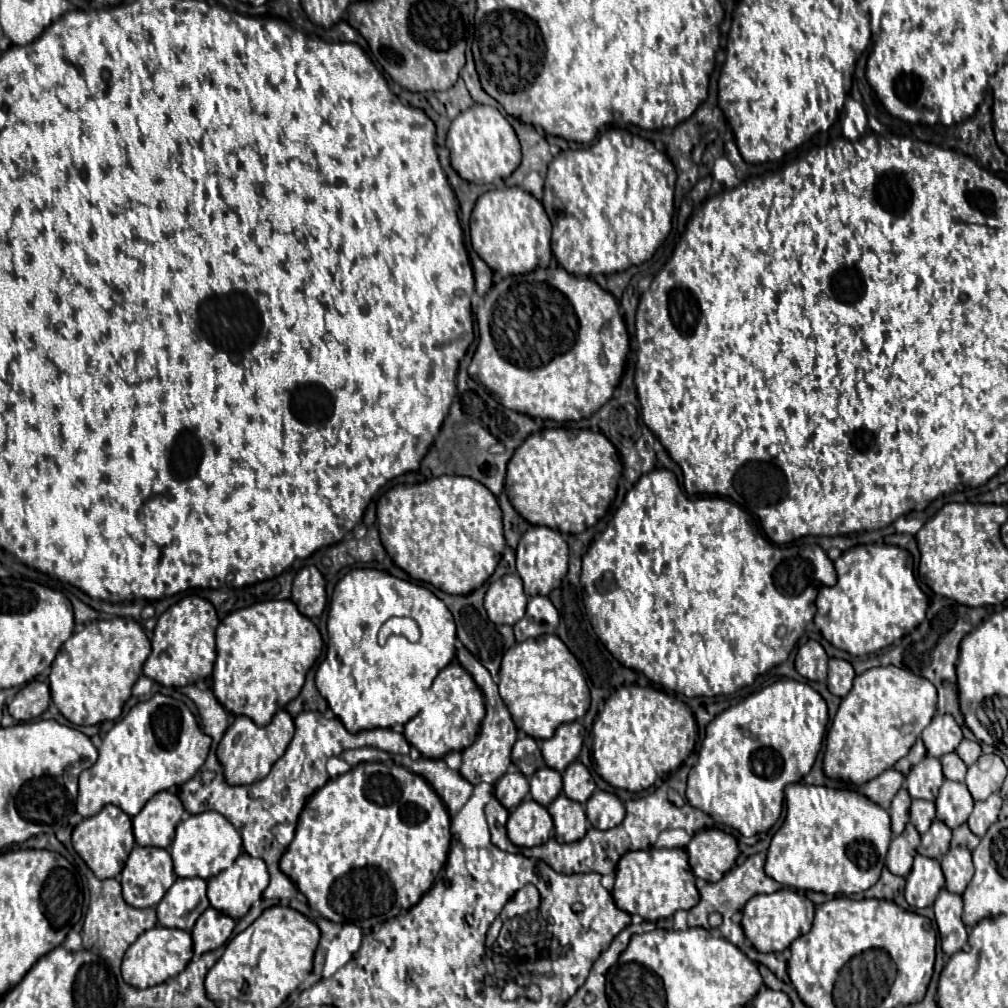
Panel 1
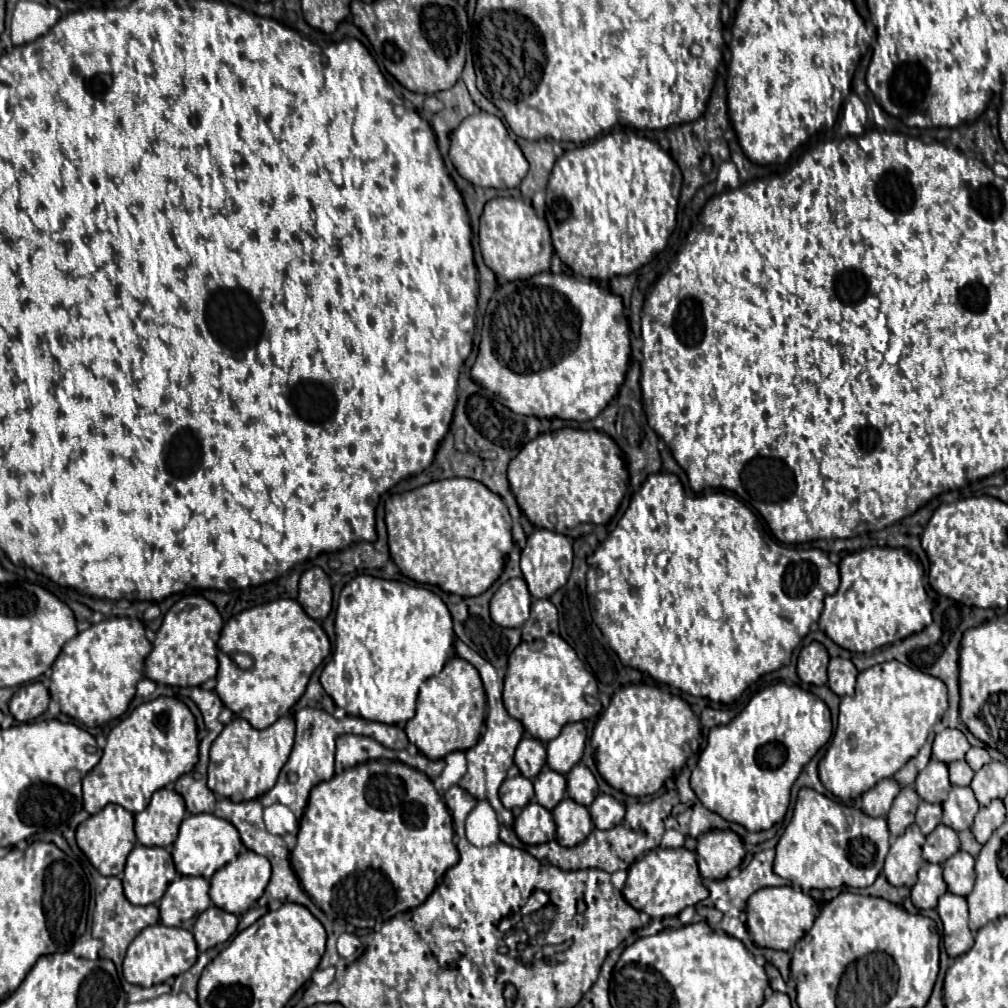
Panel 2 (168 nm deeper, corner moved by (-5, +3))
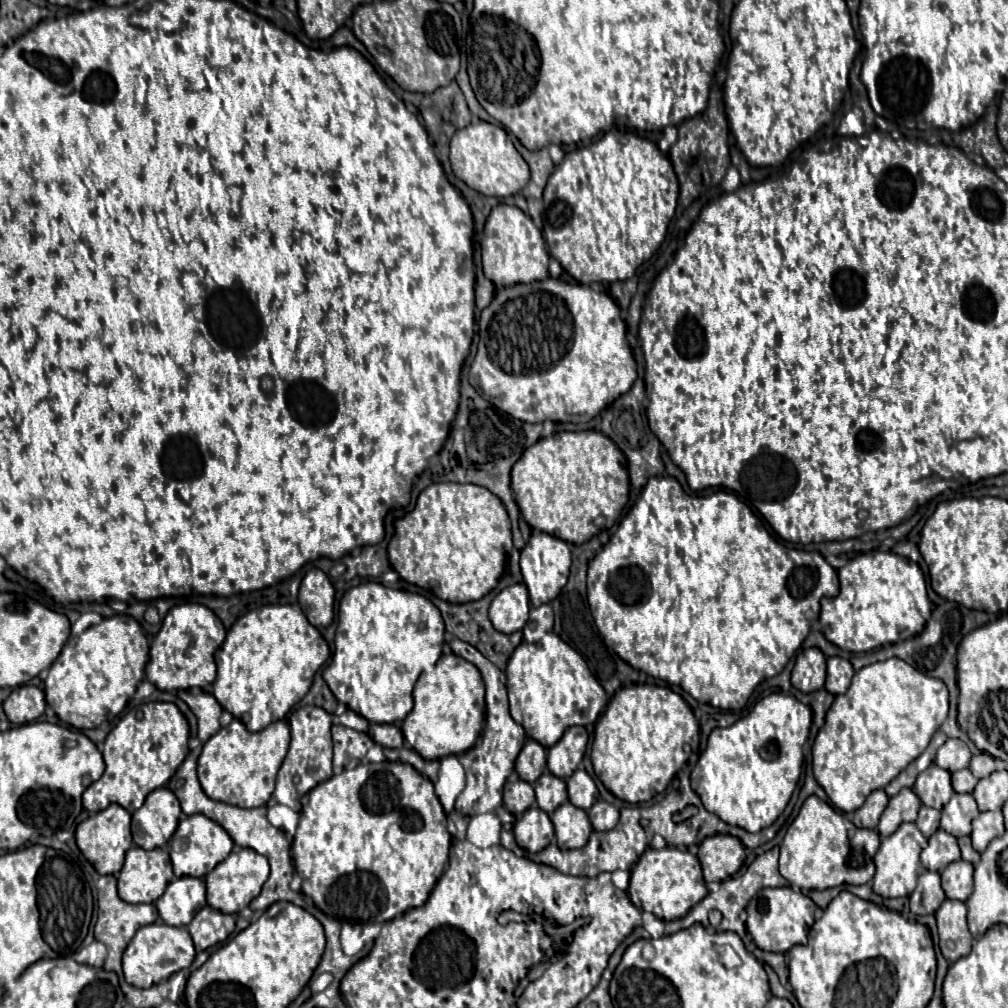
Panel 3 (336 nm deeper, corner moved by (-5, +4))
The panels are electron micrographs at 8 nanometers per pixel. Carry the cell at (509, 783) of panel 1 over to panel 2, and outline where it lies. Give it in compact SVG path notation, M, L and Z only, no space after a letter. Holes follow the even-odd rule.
M516 775L512 779L506 779L500 787L500 801L506 809L524 807L534 799L534 787L532 781L524 775Z

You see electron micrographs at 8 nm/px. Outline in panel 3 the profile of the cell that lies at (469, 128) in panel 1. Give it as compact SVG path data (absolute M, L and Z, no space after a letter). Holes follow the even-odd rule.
M474 118L470 126L458 130L450 140L450 164L456 178L460 178L472 190L484 196L508 198L520 192L528 180L530 170L524 158L516 152L512 140L504 132L504 128L496 124L488 124L480 118Z

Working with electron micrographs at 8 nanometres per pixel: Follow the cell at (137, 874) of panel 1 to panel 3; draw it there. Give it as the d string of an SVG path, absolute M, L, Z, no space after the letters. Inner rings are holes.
M130 848L118 874L118 894L124 902L156 902L174 878L170 856L164 848Z

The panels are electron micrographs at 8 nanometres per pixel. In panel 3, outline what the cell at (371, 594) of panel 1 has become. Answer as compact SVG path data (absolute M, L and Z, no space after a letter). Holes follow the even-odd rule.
M366 582L348 590L338 608L338 630L334 640L332 664L324 670L324 680L332 694L374 724L400 724L412 710L412 688L416 678L442 654L444 646L444 622L438 608L424 596L404 590L392 590L378 582ZM426 622L426 630L418 630L418 624Z

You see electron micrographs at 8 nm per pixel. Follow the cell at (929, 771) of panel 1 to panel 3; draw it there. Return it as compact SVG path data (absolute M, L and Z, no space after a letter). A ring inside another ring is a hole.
M932 764L928 770L924 770L918 776L914 784L914 792L918 794L924 806L942 810L942 806L948 804L950 796L954 794L952 784L950 784L950 772Z

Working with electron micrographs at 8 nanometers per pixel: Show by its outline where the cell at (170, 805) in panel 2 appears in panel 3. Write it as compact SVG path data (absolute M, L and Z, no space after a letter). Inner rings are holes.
M168 788L150 792L142 808L132 814L134 844L144 850L166 846L178 826L180 814L180 802Z

